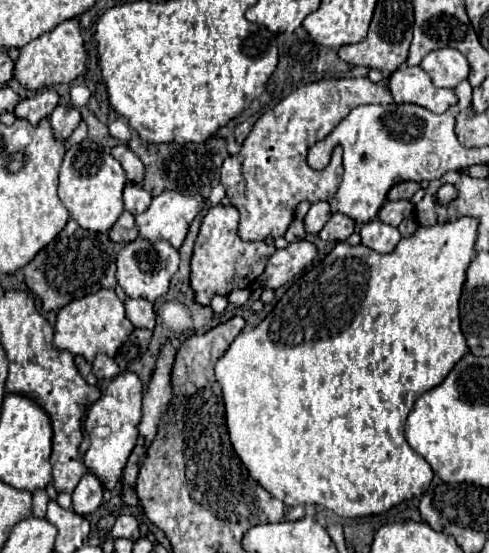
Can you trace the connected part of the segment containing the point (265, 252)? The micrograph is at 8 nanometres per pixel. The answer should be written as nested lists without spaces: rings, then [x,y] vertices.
[[[213,206],[203,218],[191,258],[191,284],[199,304],[209,304],[215,294],[229,294],[235,288],[251,288],[265,270],[265,260],[277,250],[265,242],[245,242],[237,234],[239,212],[235,206]]]

